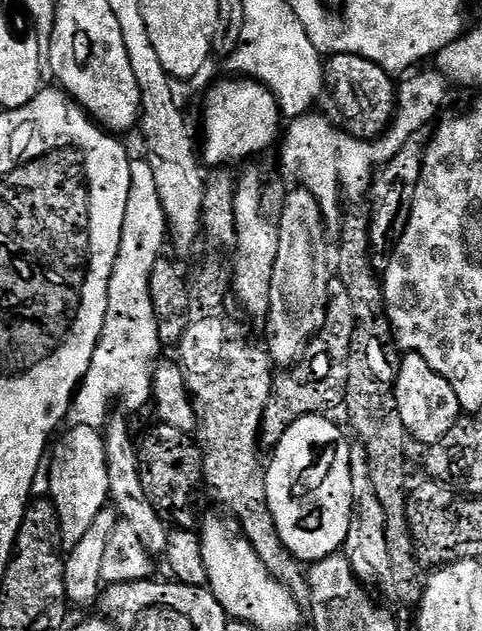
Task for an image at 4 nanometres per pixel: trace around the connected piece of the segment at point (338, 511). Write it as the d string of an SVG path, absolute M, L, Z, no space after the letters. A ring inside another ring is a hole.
M323 414L300 416L285 430L266 465L267 497L281 542L301 562L323 560L342 549L349 530L351 444Z

